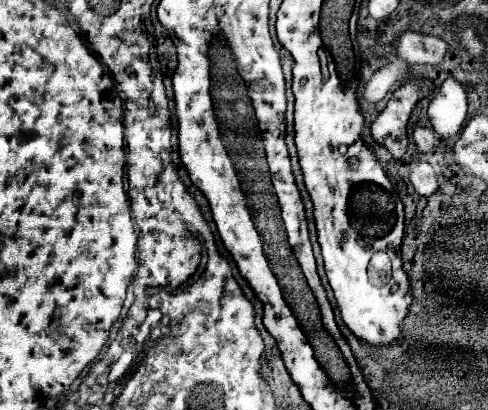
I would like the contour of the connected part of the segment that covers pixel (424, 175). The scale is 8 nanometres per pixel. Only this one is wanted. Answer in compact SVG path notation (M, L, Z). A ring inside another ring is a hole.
M427 162L411 164L411 184L419 196L431 196L437 192L437 176Z

